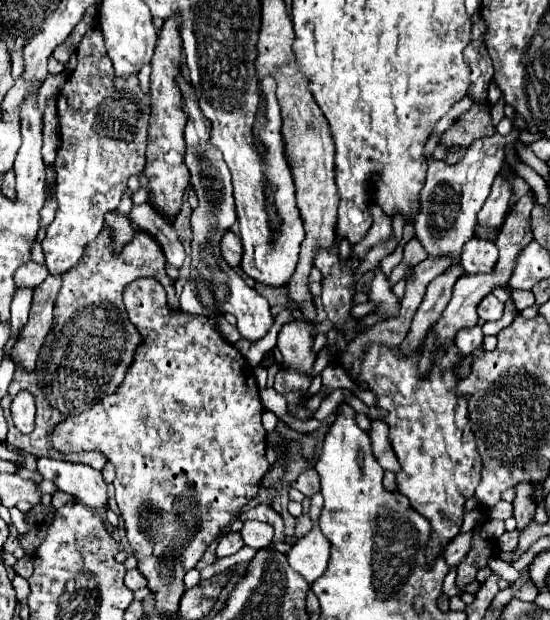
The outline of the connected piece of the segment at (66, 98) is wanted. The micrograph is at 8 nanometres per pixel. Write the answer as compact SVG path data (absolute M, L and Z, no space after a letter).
M98 28L84 34L76 56L78 66L58 94L62 140L54 162L58 172L58 210L42 240L50 274L64 274L64 270L72 268L82 258L84 246L100 234L104 214L118 208L128 188L128 178L142 172L146 166L150 98L140 90L138 78L116 78Z

